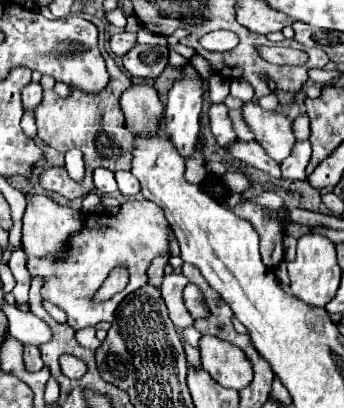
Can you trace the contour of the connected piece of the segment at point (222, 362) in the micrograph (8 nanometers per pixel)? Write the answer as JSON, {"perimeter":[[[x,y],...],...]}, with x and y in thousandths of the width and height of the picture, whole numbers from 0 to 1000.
{"perimeter":[[[590,824],[584,887],[608,922],[648,951],[706,956],[735,931],[735,897],[701,853],[619,824]]]}

